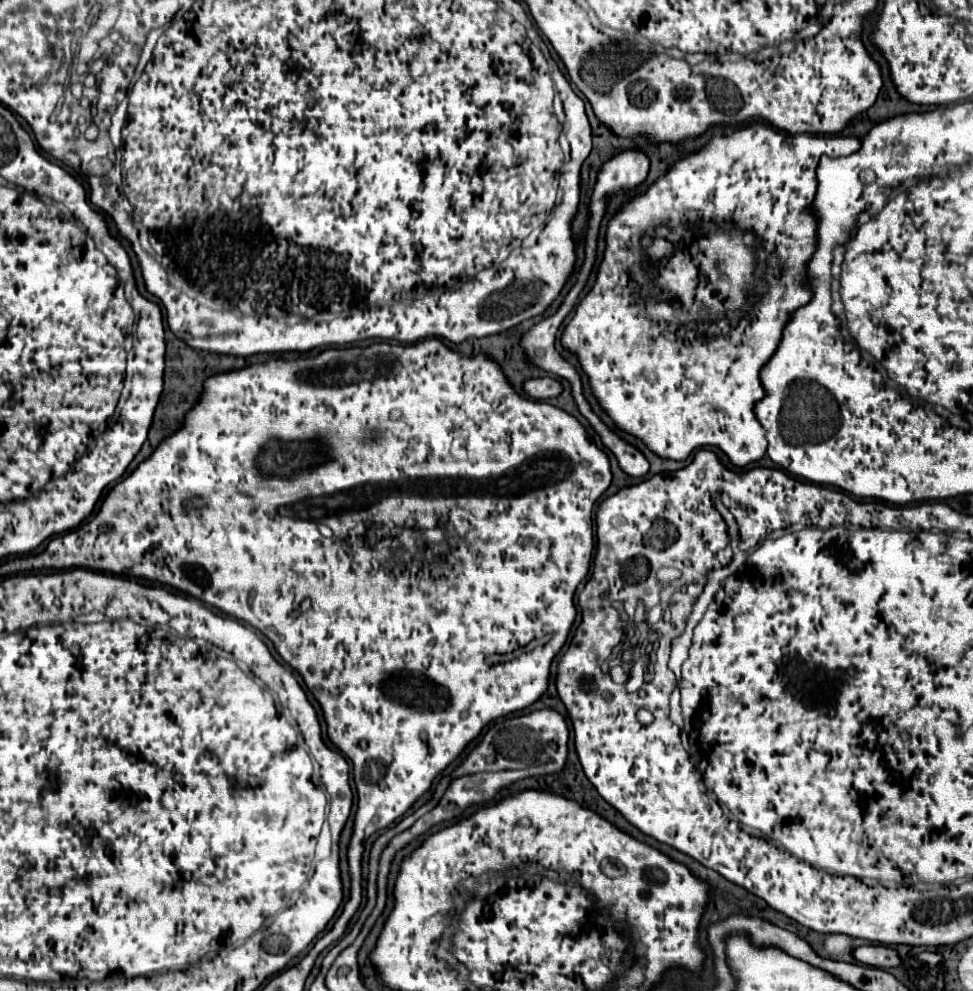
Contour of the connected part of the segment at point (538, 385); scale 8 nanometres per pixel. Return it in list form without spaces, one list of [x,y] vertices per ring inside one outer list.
[[[536,378],[536,380],[526,380],[524,382],[524,390],[538,400],[546,400],[546,398],[556,398],[562,394],[562,384],[554,378]]]

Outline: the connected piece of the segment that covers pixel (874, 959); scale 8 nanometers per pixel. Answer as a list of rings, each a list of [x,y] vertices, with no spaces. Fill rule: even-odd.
[[[860,946],[854,950],[854,958],[862,964],[878,966],[884,970],[902,964],[898,952],[894,948],[886,948],[886,946]]]

